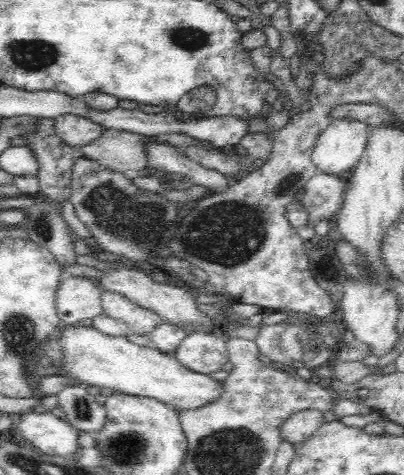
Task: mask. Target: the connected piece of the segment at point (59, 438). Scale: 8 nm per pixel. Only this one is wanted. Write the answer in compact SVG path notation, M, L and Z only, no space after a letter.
M32 411L22 414L18 429L23 442L46 453L46 455L62 455L78 457L76 449L77 431L68 422L56 417L52 412Z

